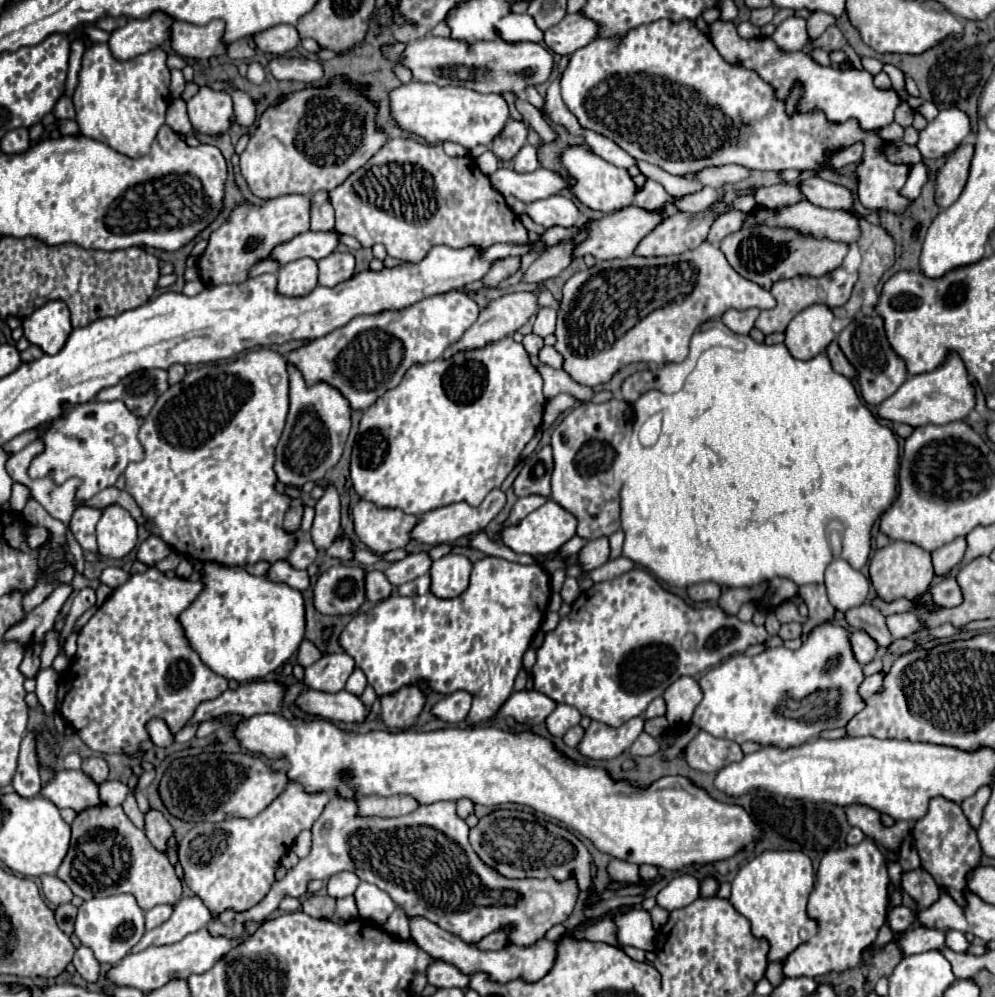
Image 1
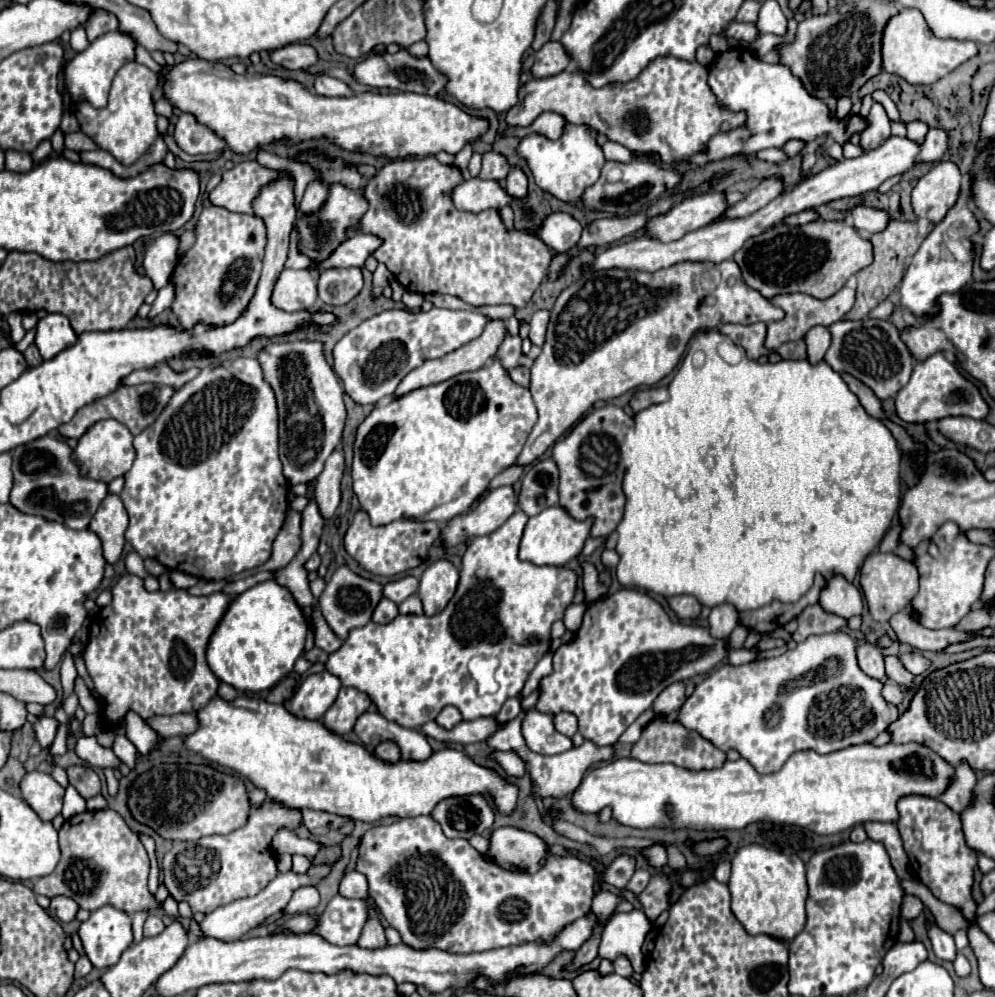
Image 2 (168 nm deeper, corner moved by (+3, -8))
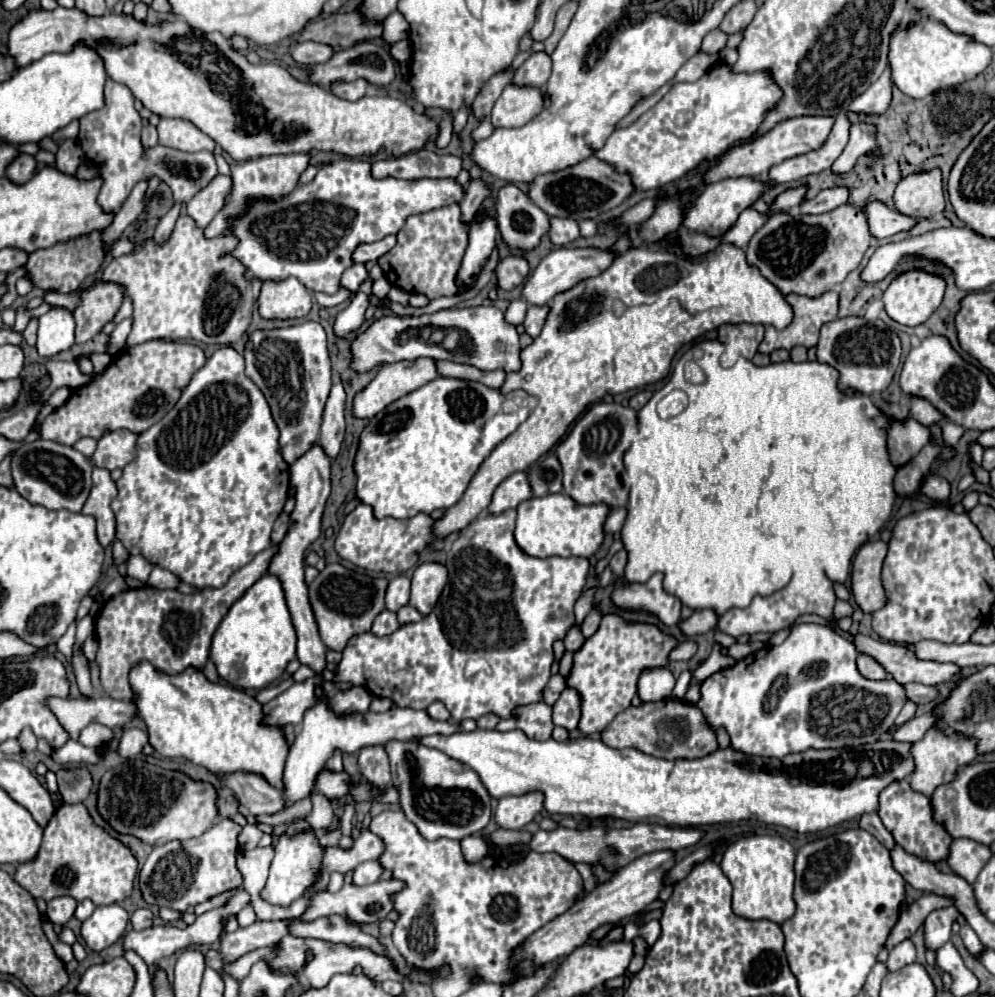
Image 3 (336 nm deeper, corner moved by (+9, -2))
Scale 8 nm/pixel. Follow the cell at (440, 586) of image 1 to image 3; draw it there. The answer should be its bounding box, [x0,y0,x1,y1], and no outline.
[410,562,448,616]

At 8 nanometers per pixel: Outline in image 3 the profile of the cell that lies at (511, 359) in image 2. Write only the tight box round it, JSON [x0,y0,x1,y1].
[350,306,520,374]

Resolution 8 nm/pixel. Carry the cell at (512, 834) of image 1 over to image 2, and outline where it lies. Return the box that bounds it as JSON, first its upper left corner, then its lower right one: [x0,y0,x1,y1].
[488,828,546,872]

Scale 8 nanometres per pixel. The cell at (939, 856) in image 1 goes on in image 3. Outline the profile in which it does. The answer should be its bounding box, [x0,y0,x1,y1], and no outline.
[878,780,952,864]

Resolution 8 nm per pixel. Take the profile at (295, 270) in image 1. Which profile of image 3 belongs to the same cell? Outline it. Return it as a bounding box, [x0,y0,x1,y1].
[258,278,312,318]

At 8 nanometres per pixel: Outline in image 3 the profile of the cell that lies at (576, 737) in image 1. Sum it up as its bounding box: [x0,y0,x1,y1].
[496,702,554,740]

